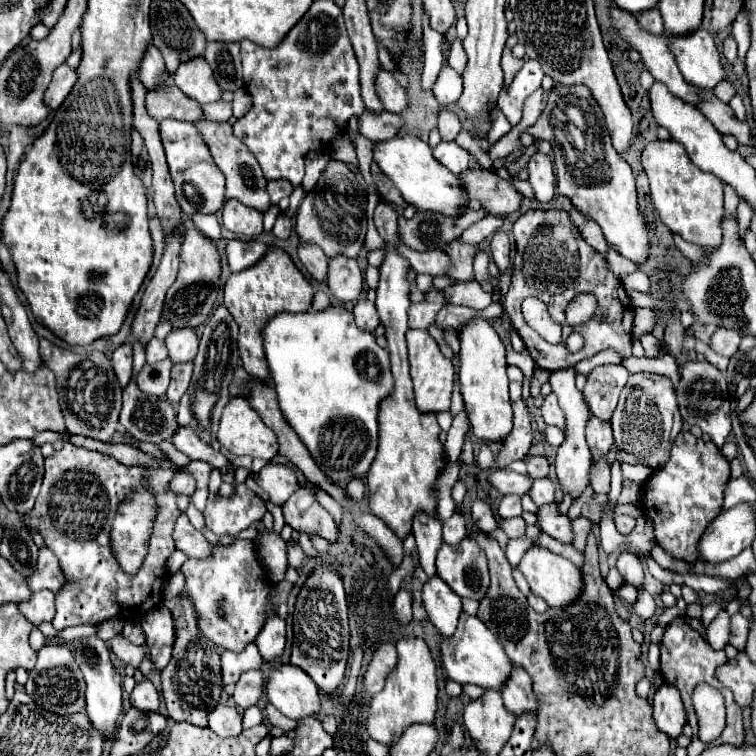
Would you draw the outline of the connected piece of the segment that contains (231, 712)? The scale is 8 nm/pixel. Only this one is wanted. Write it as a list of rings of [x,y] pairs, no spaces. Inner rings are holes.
[[[218,705],[208,715],[208,723],[210,723],[210,729],[222,739],[238,737],[242,733],[242,715],[238,709],[228,705]]]

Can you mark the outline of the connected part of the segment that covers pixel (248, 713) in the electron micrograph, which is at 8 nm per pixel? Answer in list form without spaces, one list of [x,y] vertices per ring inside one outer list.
[[[250,707],[250,709],[244,711],[244,729],[250,729],[250,727],[262,723],[262,721],[264,721],[264,709]]]

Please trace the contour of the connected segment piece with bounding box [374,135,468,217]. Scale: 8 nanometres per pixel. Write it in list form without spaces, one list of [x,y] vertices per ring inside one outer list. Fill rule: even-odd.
[[[398,135],[390,141],[380,141],[374,145],[374,159],[378,161],[380,169],[402,191],[404,199],[416,205],[416,209],[432,211],[432,213],[440,211],[440,213],[446,213],[446,217],[452,217],[452,215],[458,217],[468,207],[468,197],[460,189],[462,183],[458,175],[444,169],[444,165],[440,165],[432,157],[430,147],[422,139],[414,135]]]

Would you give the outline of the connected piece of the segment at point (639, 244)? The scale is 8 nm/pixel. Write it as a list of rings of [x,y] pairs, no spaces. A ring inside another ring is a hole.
[[[556,85],[532,129],[534,137],[552,143],[560,193],[566,195],[580,213],[600,225],[610,247],[636,263],[636,267],[644,265],[650,255],[650,235],[646,231],[646,219],[638,209],[634,173],[612,147],[604,115],[592,93],[582,85]]]

